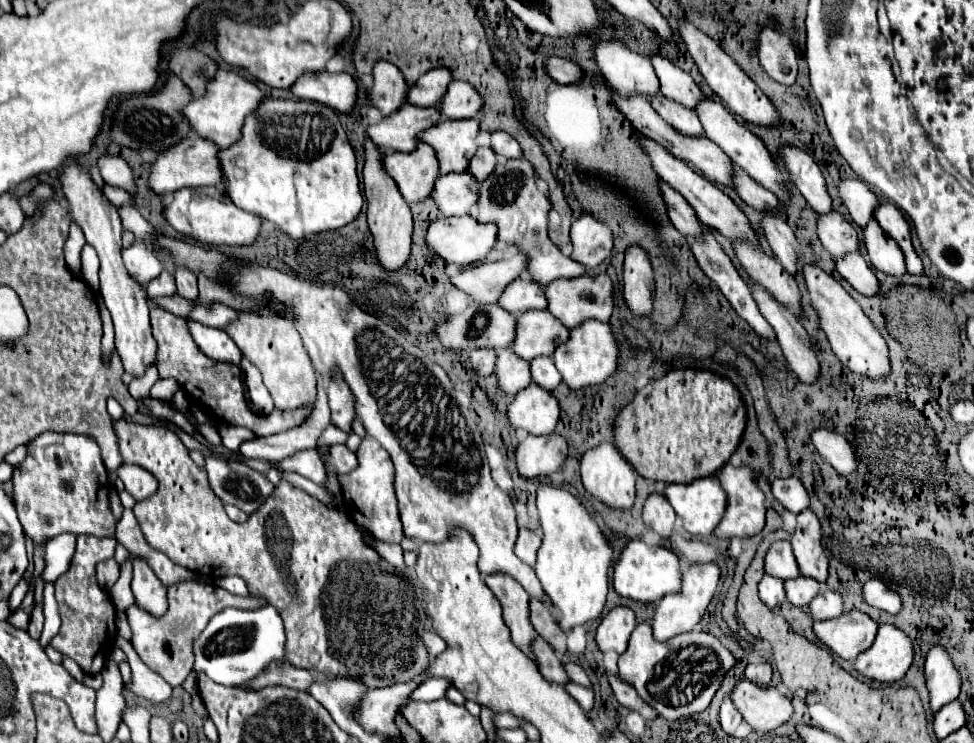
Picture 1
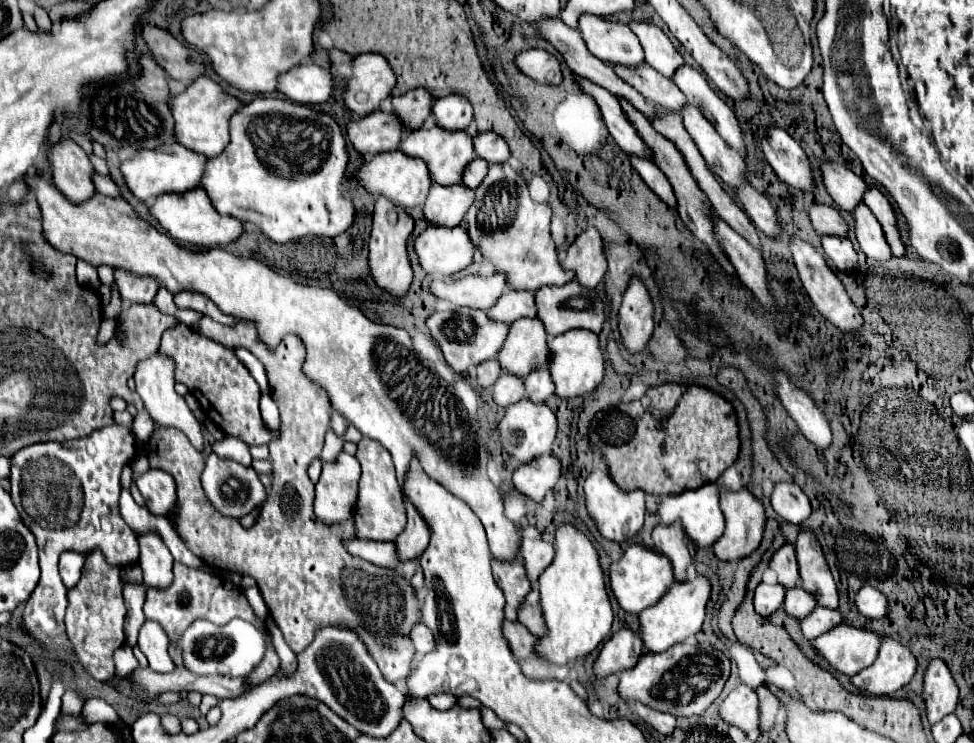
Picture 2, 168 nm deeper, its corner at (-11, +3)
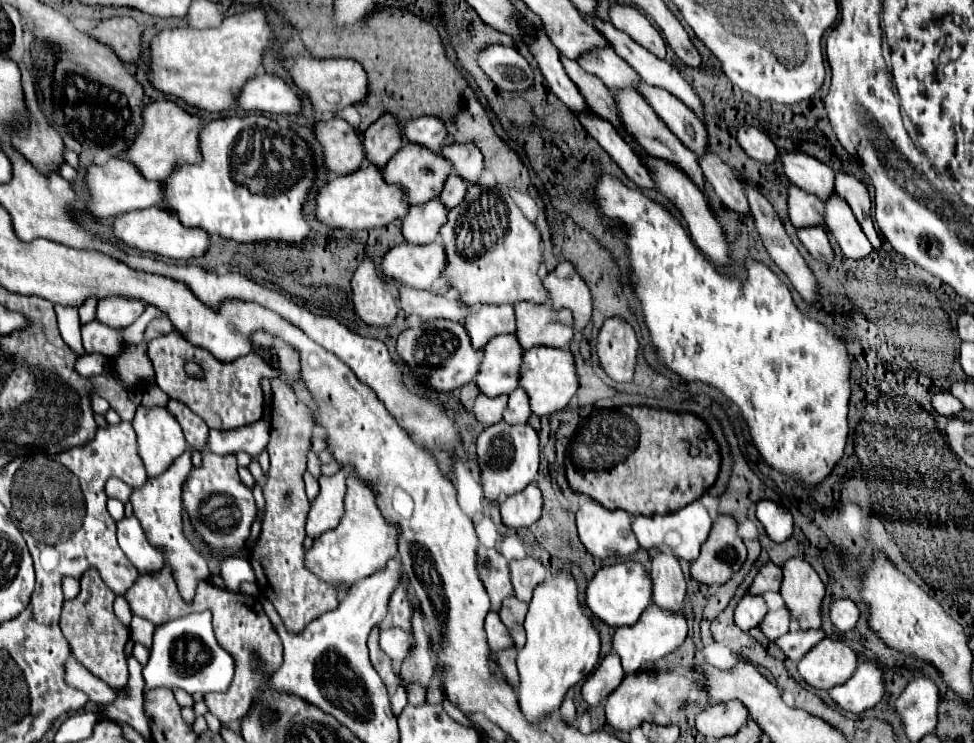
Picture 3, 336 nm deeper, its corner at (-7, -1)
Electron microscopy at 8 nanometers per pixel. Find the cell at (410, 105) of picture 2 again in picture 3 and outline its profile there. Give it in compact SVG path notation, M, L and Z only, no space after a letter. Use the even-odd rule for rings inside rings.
M385 115L379 121L375 121L363 133L363 149L367 161L383 169L387 161L395 155L395 151L399 151L403 145L403 139L399 135L401 135L401 125L397 125L395 117Z

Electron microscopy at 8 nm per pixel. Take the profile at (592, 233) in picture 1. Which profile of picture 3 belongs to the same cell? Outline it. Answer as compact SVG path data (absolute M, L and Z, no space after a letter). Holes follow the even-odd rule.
M559 263L545 279L543 287L549 293L553 309L569 309L573 313L575 339L581 339L583 329L591 321L591 293L571 263Z

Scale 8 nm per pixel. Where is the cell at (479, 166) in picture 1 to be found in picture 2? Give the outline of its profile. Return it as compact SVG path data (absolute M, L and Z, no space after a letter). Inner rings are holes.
M479 157L473 159L463 173L463 183L471 189L477 189L483 183L483 177L487 177L487 169L489 169L487 161L479 161Z

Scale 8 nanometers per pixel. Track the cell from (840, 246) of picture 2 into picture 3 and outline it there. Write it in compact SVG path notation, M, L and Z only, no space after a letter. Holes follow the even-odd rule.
M803 227L797 229L797 237L803 243L803 247L819 261L831 263L833 261L833 249L827 239L827 231L823 227Z

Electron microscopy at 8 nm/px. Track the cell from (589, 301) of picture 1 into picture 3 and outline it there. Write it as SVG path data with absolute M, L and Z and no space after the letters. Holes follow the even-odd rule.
M515 303L515 337L521 349L531 347L569 347L573 341L573 319L567 309L555 311L547 305L535 303Z

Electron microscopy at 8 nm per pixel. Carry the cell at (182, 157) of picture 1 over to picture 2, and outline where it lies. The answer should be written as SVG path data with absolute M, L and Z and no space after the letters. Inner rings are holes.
M173 141L163 149L143 149L139 157L131 161L123 161L121 171L135 197L145 201L149 197L157 197L163 193L179 193L179 191L191 191L199 187L199 177L203 177L203 165L207 163L207 159L209 157L191 153L191 149Z

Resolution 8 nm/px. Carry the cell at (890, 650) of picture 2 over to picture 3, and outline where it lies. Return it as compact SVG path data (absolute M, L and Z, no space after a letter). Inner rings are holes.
M859 663L853 677L829 691L831 699L849 713L863 713L875 707L885 693L883 671L873 663Z

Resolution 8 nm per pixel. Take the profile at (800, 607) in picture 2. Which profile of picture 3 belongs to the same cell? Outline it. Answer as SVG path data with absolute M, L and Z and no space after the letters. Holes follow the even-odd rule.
M768 591L762 596L768 607L768 612L759 627L761 627L763 635L765 635L769 641L775 641L777 637L781 637L781 635L785 635L785 633L789 631L791 617L789 617L789 613L787 613L787 607L779 591Z

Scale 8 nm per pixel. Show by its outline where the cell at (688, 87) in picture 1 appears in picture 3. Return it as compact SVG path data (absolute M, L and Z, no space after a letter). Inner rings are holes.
M611 3L609 21L613 21L613 25L619 31L625 31L627 35L631 35L641 47L651 51L655 57L665 59L665 53L667 53L665 41L663 41L661 33L655 29L655 25L641 11L637 11L635 7L629 7L629 5Z

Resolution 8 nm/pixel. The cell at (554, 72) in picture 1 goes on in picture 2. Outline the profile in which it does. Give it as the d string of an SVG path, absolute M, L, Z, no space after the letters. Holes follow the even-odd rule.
M527 49L527 51L521 51L515 59L517 67L537 79L539 83L545 83L545 85L559 85L563 81L563 73L561 73L561 65L559 61L545 49Z

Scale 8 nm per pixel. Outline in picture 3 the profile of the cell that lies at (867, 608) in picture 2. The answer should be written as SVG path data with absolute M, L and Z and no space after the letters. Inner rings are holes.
M833 601L829 607L829 617L835 629L839 629L841 633L847 633L849 629L855 627L857 619L859 619L859 609L853 601Z

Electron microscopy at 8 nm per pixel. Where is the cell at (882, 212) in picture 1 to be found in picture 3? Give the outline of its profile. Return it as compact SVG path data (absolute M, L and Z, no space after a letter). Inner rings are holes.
M837 171L835 173L835 193L849 203L849 207L853 209L863 233L867 235L867 225L873 225L871 215L869 215L871 199L869 199L867 187L859 179L855 179L853 175Z

